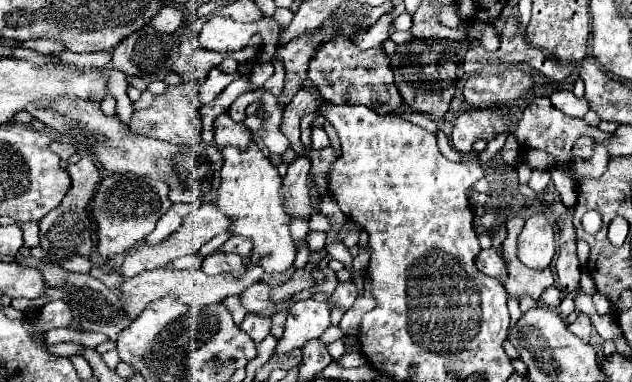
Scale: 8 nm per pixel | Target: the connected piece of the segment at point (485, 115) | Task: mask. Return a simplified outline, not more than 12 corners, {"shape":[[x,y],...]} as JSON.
{"shape":[[470,108],[454,122],[452,146],[510,132],[506,108]]}

